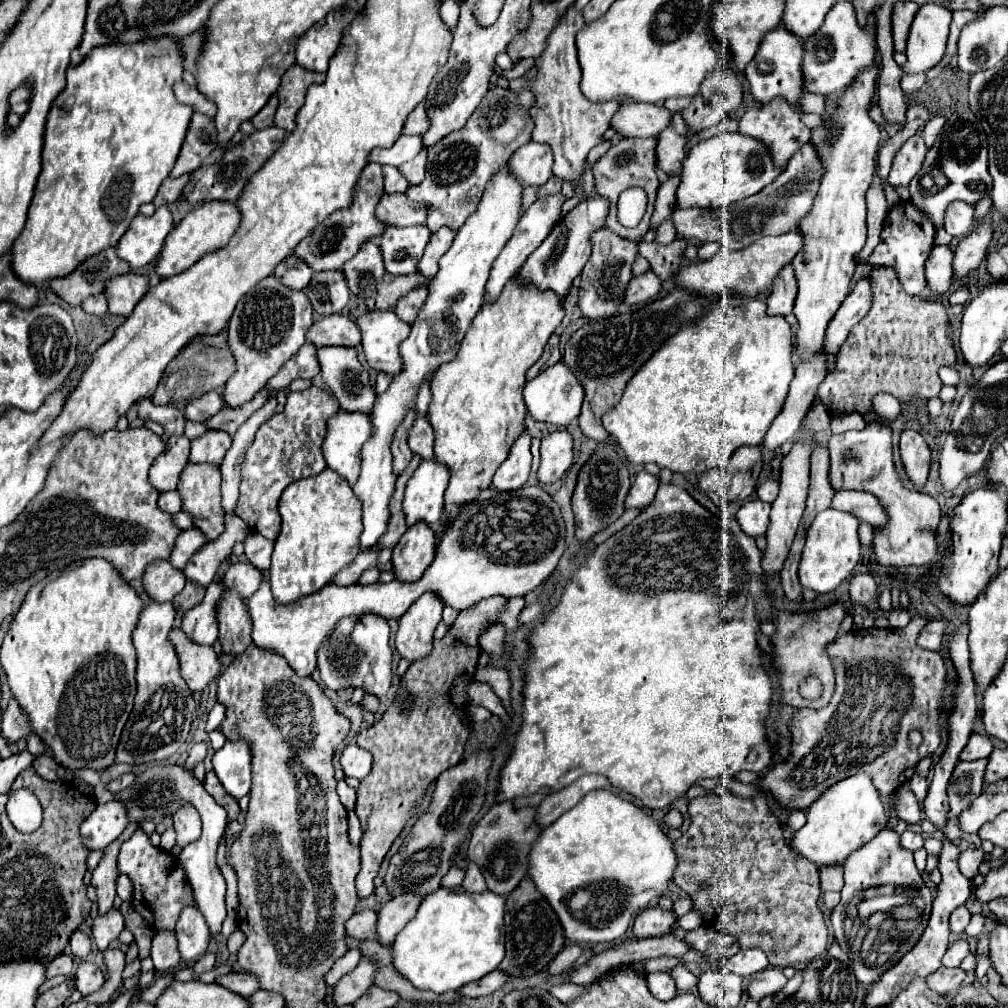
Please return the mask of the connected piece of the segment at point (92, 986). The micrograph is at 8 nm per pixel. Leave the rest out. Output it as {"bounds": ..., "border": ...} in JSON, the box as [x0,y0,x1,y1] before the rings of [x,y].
{"bounds":[76,962,104,996],"border":[[[82,962],[76,970],[76,986],[78,986],[78,992],[82,996],[88,996],[88,994],[94,994],[98,992],[102,986],[104,986],[104,974],[100,972],[98,966],[90,964],[90,962]]]}

